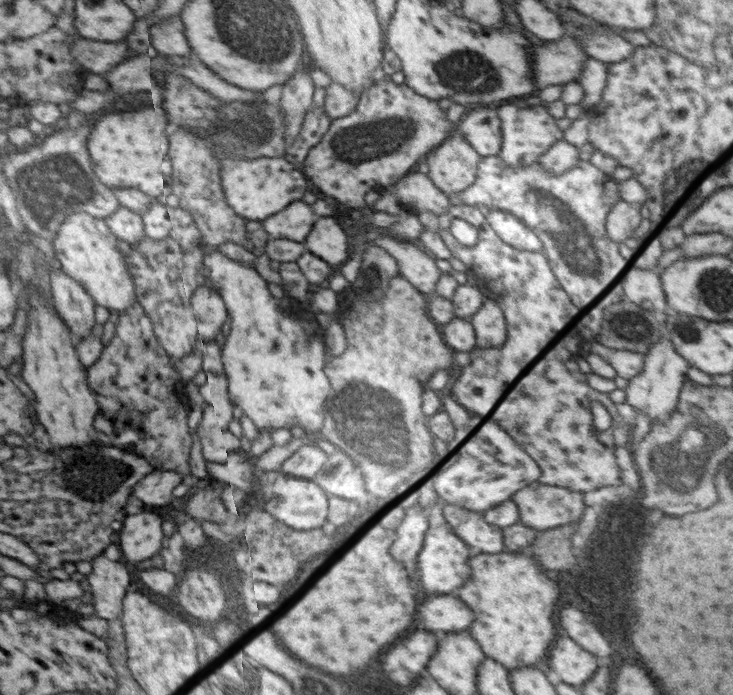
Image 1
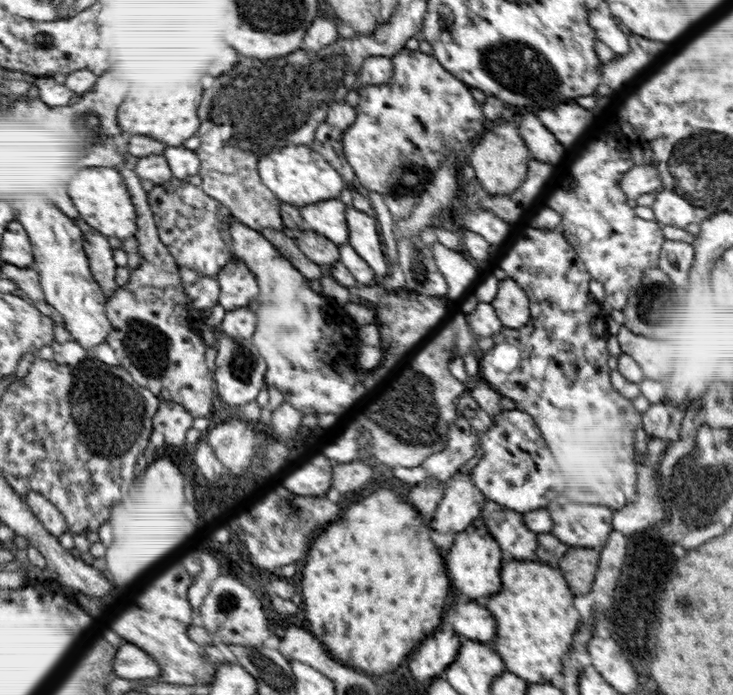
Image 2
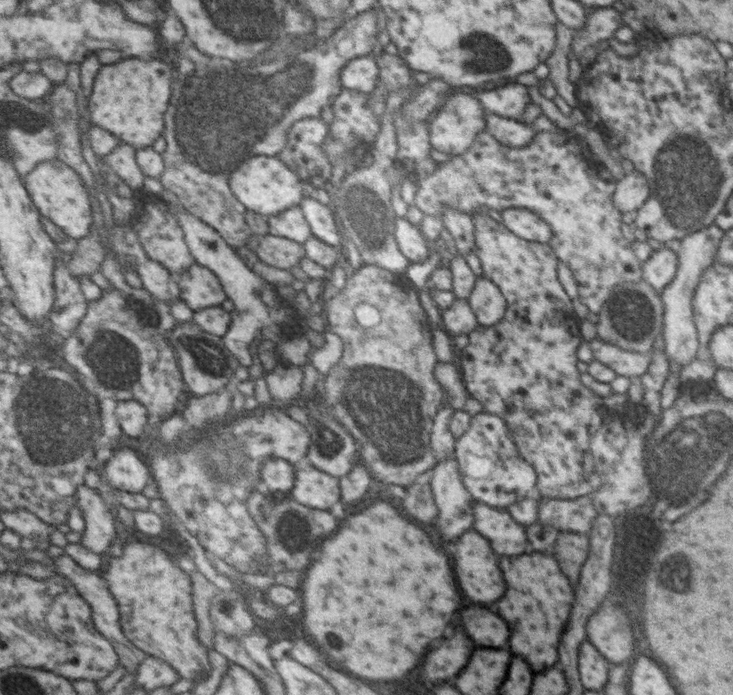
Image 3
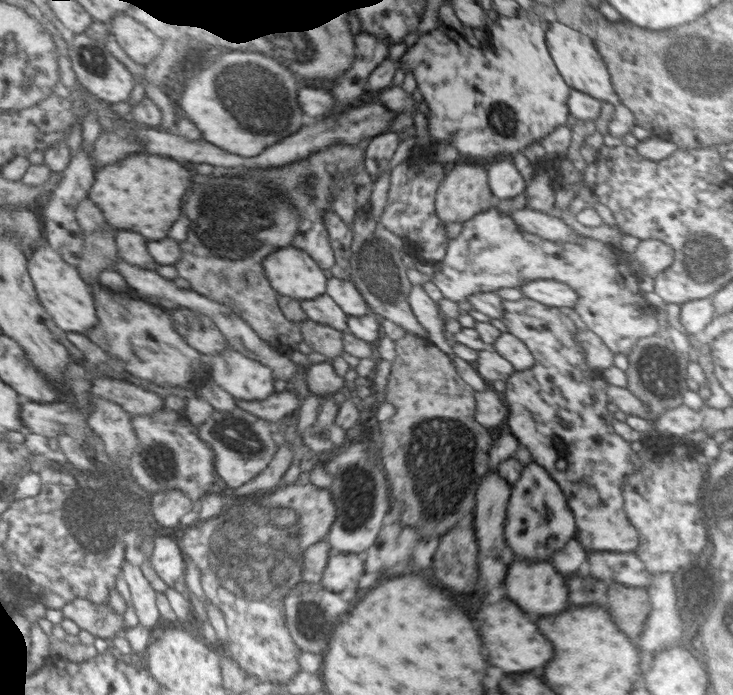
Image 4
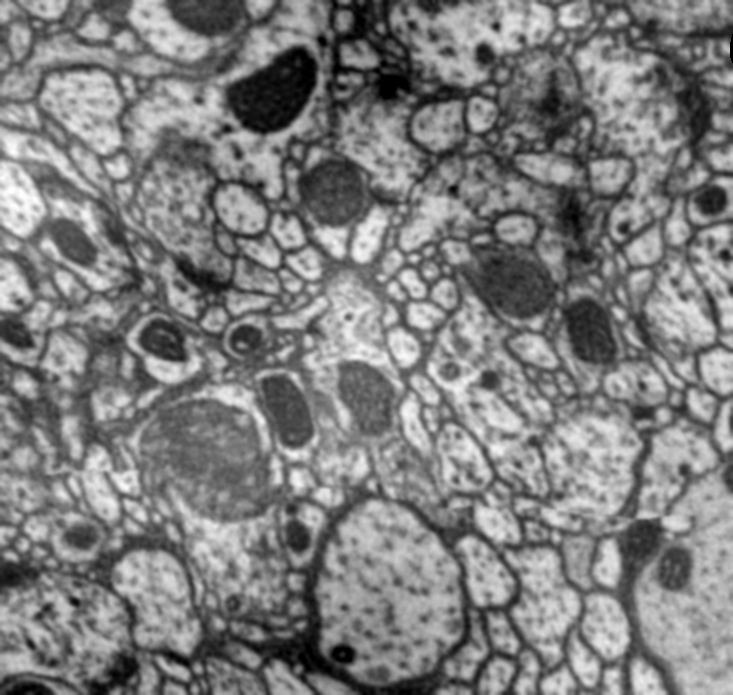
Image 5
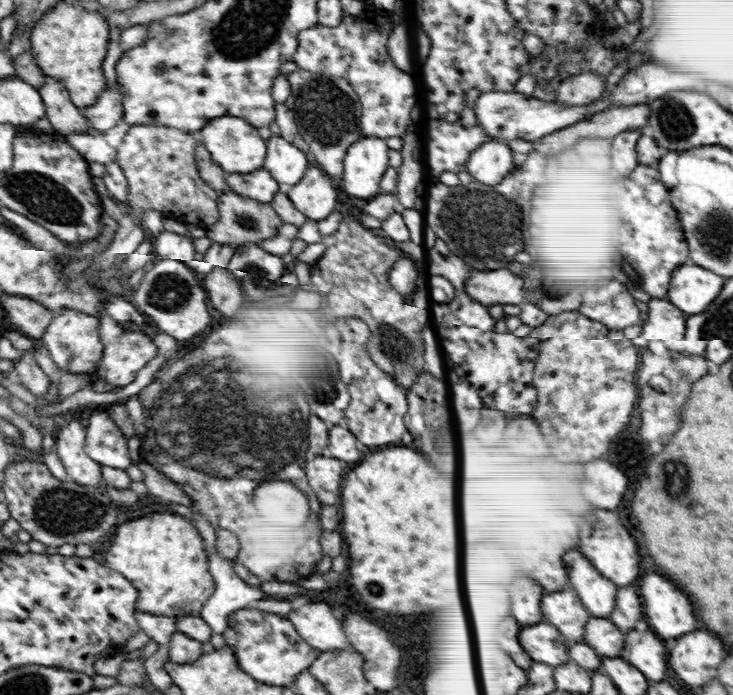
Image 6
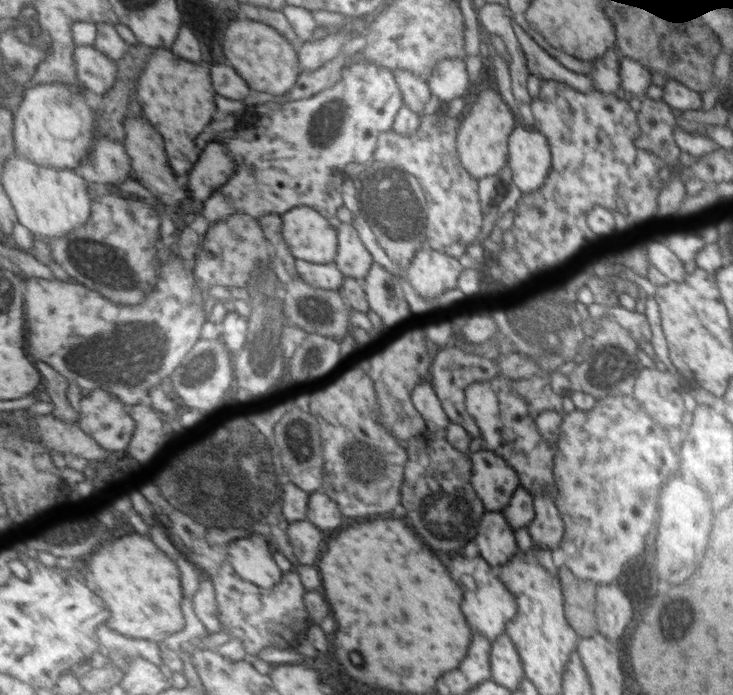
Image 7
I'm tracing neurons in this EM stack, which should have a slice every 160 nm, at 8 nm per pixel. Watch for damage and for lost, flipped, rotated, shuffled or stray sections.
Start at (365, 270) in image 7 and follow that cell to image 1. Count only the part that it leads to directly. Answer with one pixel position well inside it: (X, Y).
(329, 240)

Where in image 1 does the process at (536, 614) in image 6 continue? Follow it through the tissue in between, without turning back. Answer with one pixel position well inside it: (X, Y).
(494, 686)

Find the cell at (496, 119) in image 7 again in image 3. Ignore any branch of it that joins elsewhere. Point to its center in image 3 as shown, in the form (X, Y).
(454, 126)

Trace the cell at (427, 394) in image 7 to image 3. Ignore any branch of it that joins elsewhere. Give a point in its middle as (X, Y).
(456, 507)

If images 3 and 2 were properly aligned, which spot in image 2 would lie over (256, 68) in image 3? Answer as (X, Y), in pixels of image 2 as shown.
(291, 59)

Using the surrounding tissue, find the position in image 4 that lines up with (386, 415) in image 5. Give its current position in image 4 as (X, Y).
(466, 470)

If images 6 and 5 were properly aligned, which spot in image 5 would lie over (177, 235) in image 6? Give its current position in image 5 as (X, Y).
(190, 289)

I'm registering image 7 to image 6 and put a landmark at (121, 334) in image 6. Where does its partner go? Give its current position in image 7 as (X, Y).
(144, 412)

